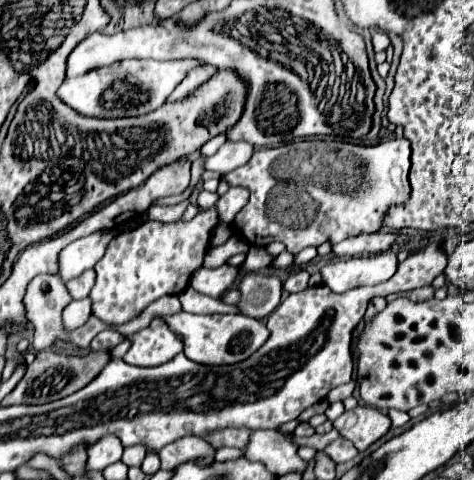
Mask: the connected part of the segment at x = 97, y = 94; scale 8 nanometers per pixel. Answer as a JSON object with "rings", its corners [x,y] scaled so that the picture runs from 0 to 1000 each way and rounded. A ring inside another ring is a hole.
{"rings":[[[380,123],[380,127],[321,127],[321,144],[312,144],[316,140],[312,127],[304,131],[308,131],[304,144],[287,144],[287,127],[253,127],[232,140],[203,140],[177,152],[173,160],[139,165],[122,185],[122,198],[139,219],[186,244],[245,248],[304,240],[346,219],[359,194],[397,156],[401,144],[430,135],[430,127],[418,123]]]}

